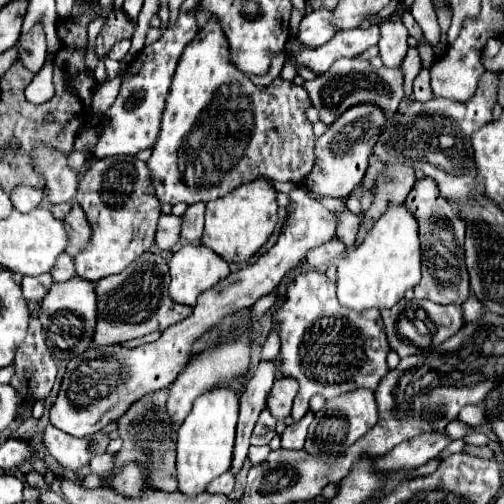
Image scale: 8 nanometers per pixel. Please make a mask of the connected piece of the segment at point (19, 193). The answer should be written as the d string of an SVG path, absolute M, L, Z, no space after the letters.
M18 185L10 193L10 201L14 203L14 209L20 213L26 213L34 207L40 207L42 199L44 199L42 189L34 189L34 187L26 187L26 185Z

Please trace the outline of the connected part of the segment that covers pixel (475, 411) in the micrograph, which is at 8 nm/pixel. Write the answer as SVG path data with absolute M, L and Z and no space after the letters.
M466 405L466 407L458 413L456 419L462 421L462 423L466 423L466 425L470 425L470 427L478 427L478 425L482 425L482 423L486 421L486 417L484 417L484 407L482 407L482 405Z

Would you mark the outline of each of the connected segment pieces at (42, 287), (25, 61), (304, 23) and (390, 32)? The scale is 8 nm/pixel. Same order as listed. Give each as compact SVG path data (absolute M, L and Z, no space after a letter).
M42 273L36 277L24 277L20 287L22 287L22 295L26 301L42 301L42 295L46 295L46 291L50 289L52 277L50 273Z
M36 23L26 35L20 35L18 39L18 59L22 65L32 71L34 75L42 69L46 61L46 37L42 31L42 25Z
M318 9L304 15L296 33L296 41L300 43L302 49L316 49L326 41L330 41L334 33L336 31L330 29L330 11Z
M386 19L382 25L382 39L378 43L380 57L386 67L400 67L408 51L408 29L402 21Z

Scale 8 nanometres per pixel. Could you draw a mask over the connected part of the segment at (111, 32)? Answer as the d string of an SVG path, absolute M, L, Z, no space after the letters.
M114 9L112 15L104 21L98 37L96 37L96 57L102 59L110 53L110 49L114 47L114 43L122 41L122 39L130 39L134 33L134 25L130 21L126 21L126 15L122 15L122 9Z

